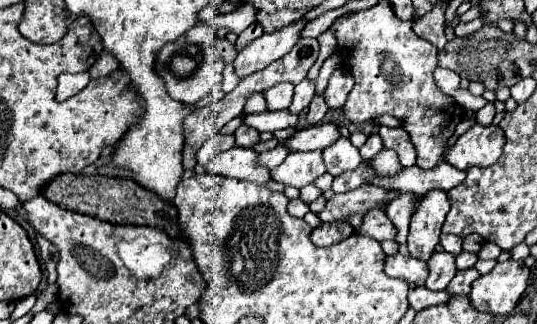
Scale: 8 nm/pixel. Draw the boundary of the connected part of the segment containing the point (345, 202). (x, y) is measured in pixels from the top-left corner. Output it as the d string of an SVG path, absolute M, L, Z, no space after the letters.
M363 184L353 192L345 192L345 194L335 194L333 198L327 200L325 208L321 212L317 212L317 216L323 222L335 222L335 220L345 220L347 216L359 212L365 214L373 208L379 208L383 202L389 204L395 198L395 192L383 190L379 186L371 186L371 184Z

